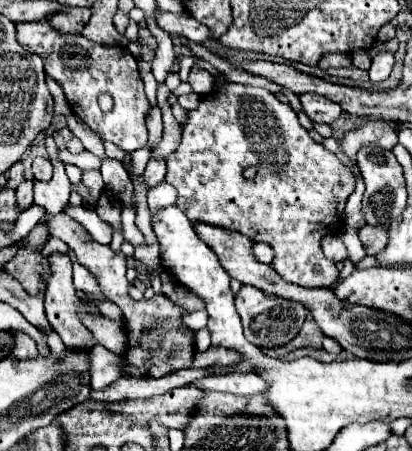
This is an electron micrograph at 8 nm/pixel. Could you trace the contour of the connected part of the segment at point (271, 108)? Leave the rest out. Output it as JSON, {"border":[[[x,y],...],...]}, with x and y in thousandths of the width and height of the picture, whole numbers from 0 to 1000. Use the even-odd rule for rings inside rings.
{"border":[[[573,186],[573,200],[544,200],[544,204],[510,204],[505,213],[490,213],[485,222],[485,235],[476,244],[461,244],[456,248],[456,271],[451,279],[442,279],[442,315],[437,324],[408,346],[408,386],[403,386],[403,399],[432,421],[432,448],[427,457],[466,488],[466,492],[495,492],[495,497],[515,497],[515,501],[534,501],[534,506],[558,506],[558,510],[578,510],[597,523],[607,523],[617,537],[646,537],[665,550],[665,576],[660,576],[660,590],[670,594],[670,603],[694,621],[694,625],[709,625],[709,630],[723,630],[723,634],[743,634],[743,639],[777,639],[777,634],[806,634],[816,621],[820,621],[820,594],[806,576],[796,576],[786,563],[782,563],[782,550],[777,550],[777,532],[791,523],[791,519],[820,519],[830,510],[830,475],[835,475],[835,452],[850,435],[850,426],[859,421],[859,390],[854,381],[845,377],[845,368],[830,364],[830,355],[806,341],[801,333],[791,333],[782,319],[762,315],[748,293],[733,284],[733,275],[723,271],[723,257],[718,248],[680,226],[660,204],[641,200],[641,195],[612,195],[612,191],[587,191],[587,186]],[[602,368],[626,368],[626,386],[617,390],[617,399],[597,399],[587,390],[592,373]]]}

